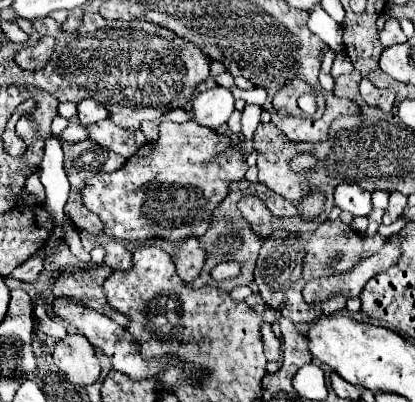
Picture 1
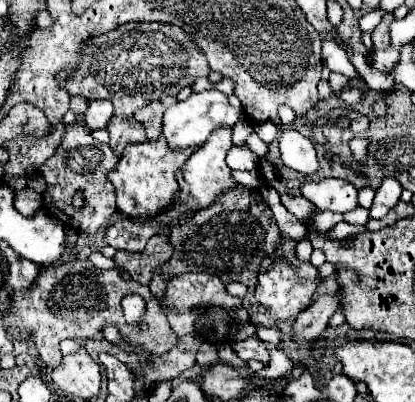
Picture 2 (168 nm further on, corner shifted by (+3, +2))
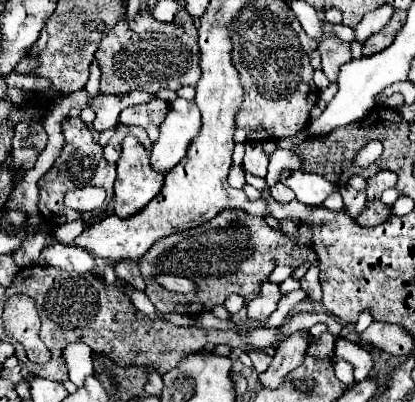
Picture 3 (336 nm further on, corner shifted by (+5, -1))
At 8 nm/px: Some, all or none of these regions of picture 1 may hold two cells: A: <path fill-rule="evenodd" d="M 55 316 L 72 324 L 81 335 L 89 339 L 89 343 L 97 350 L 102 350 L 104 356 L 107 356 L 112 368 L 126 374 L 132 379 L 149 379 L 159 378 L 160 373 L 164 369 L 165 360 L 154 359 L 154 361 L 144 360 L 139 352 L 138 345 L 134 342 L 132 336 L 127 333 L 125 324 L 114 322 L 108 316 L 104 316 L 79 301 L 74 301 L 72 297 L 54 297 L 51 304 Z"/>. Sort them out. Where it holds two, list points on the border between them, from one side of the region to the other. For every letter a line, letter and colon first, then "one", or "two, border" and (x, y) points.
A: one

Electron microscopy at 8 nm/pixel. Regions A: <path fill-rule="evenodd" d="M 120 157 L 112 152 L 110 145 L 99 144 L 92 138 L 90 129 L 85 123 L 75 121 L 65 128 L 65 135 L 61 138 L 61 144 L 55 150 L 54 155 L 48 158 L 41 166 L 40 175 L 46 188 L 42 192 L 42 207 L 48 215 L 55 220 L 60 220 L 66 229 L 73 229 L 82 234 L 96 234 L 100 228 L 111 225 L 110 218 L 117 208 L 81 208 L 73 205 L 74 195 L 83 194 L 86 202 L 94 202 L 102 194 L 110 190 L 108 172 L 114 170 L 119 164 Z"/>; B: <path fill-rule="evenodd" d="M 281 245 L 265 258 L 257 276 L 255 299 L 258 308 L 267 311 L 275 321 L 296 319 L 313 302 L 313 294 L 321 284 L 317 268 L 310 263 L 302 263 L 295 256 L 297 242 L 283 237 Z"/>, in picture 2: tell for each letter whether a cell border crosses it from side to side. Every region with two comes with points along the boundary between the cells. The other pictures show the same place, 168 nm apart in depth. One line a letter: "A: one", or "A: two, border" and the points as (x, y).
A: one
B: one

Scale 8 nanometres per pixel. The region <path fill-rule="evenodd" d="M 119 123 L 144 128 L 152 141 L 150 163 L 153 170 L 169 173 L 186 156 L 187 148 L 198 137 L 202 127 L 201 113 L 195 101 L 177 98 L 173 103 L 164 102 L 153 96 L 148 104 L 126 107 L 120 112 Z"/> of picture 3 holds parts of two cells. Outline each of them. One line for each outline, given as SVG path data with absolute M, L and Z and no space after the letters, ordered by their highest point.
M153 96L148 104L126 107L120 112L119 123L144 128L152 143L158 140L159 128L168 113L169 103Z
M177 98L170 103L158 140L152 144L153 170L169 173L186 156L187 148L198 137L201 127L201 113L195 101Z

